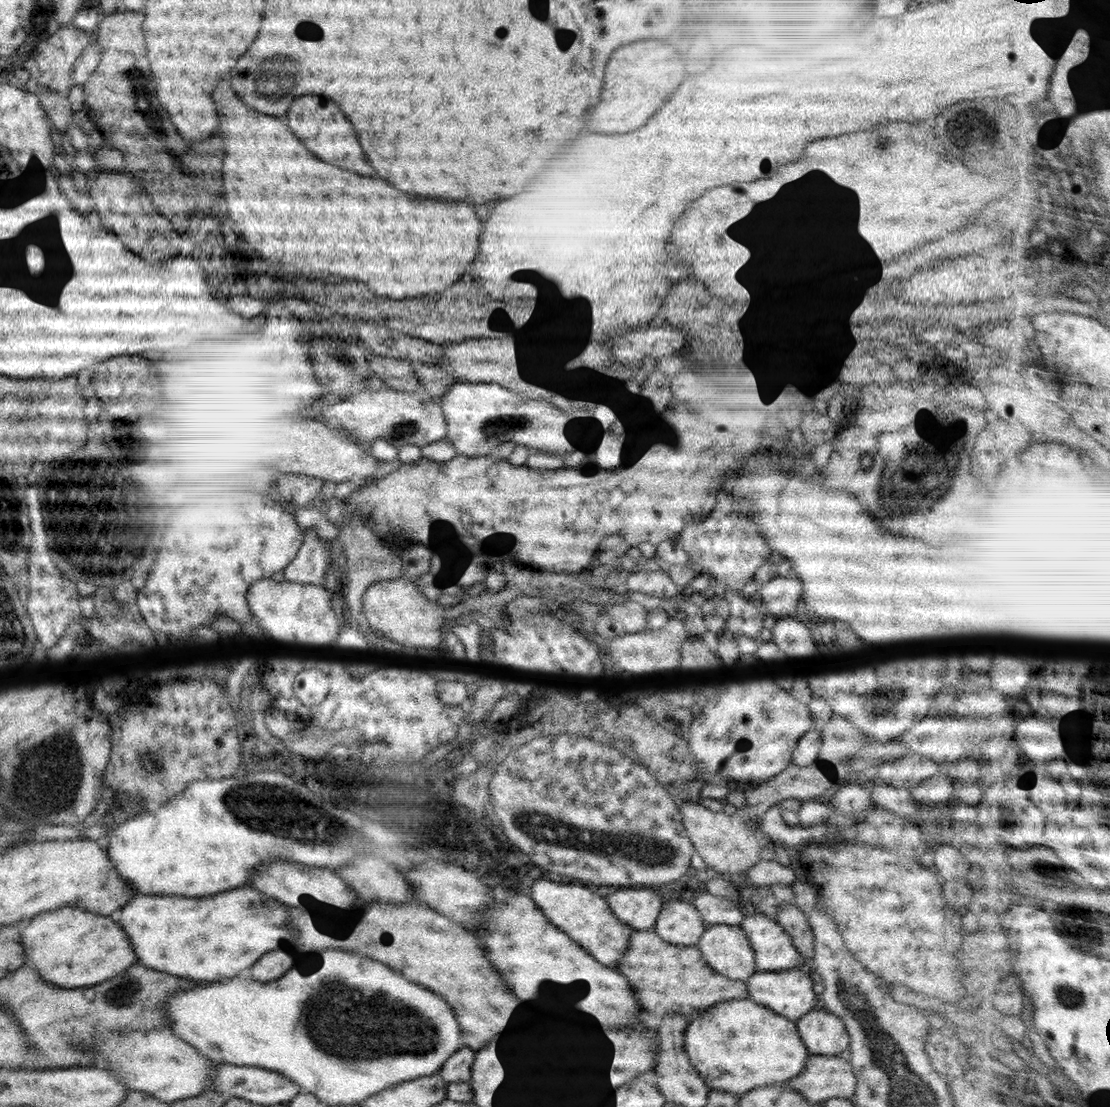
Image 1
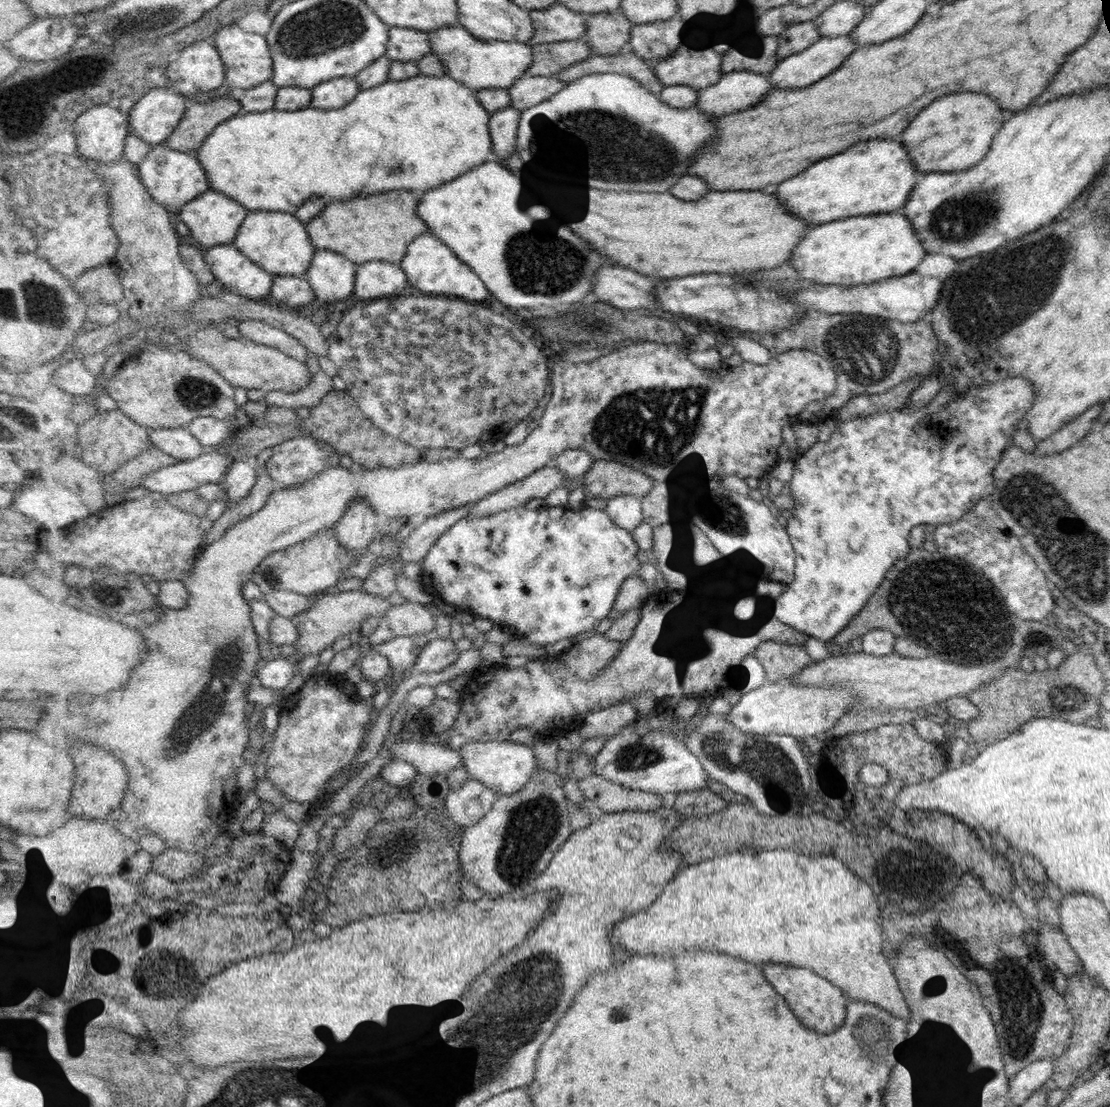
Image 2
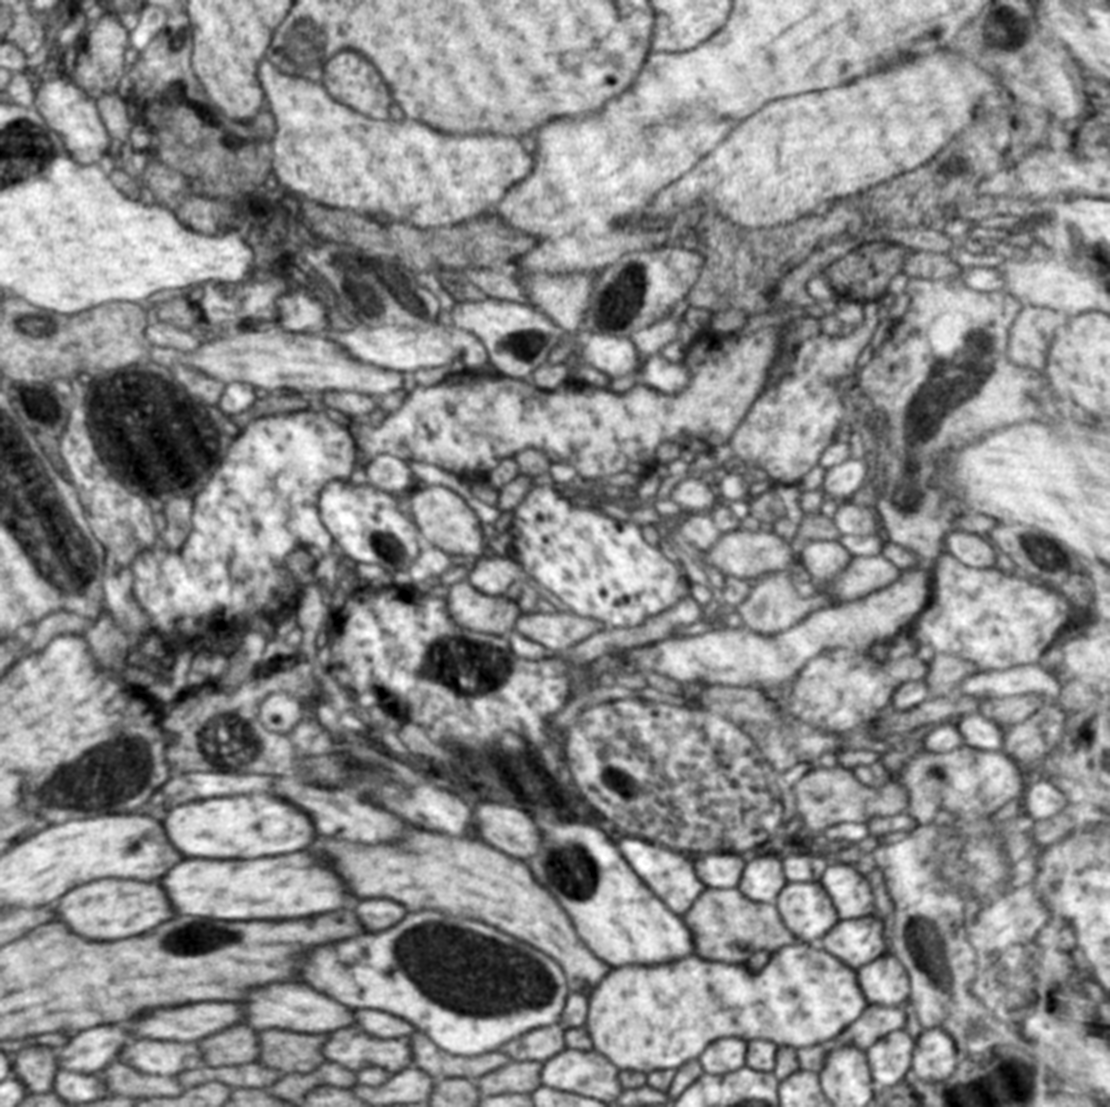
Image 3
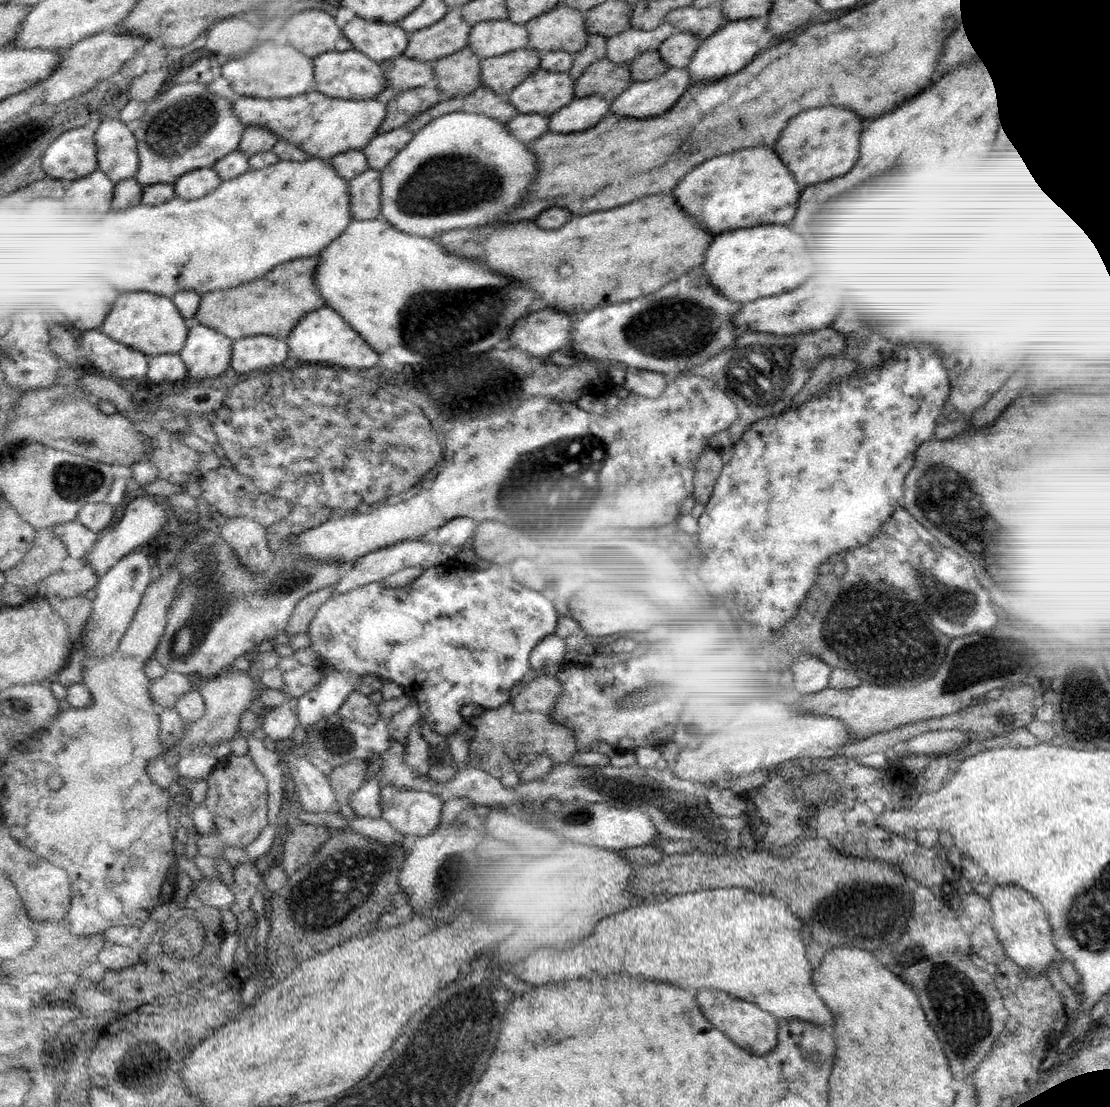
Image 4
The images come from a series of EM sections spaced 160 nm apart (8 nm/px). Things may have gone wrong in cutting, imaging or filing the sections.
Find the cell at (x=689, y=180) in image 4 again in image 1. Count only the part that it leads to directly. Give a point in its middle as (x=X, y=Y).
(x=210, y=938)

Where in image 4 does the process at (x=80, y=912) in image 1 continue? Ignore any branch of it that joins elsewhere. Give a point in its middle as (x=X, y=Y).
(x=817, y=145)

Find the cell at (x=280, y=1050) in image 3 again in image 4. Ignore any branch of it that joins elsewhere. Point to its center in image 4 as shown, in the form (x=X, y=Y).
(x=607, y=80)

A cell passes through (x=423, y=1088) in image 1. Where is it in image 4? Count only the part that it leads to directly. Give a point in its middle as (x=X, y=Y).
(x=382, y=147)

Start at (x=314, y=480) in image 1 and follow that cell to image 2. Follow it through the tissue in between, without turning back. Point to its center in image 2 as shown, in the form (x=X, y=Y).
(x=778, y=661)

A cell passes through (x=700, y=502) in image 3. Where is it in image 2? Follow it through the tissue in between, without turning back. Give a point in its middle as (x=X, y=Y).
(x=439, y=654)

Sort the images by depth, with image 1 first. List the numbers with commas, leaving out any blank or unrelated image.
1, 3, 2, 4

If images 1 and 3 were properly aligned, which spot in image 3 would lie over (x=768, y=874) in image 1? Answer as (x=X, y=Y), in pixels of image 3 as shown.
(x=856, y=826)

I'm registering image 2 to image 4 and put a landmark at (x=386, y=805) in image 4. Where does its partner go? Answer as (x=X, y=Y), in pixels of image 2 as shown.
(x=467, y=755)

